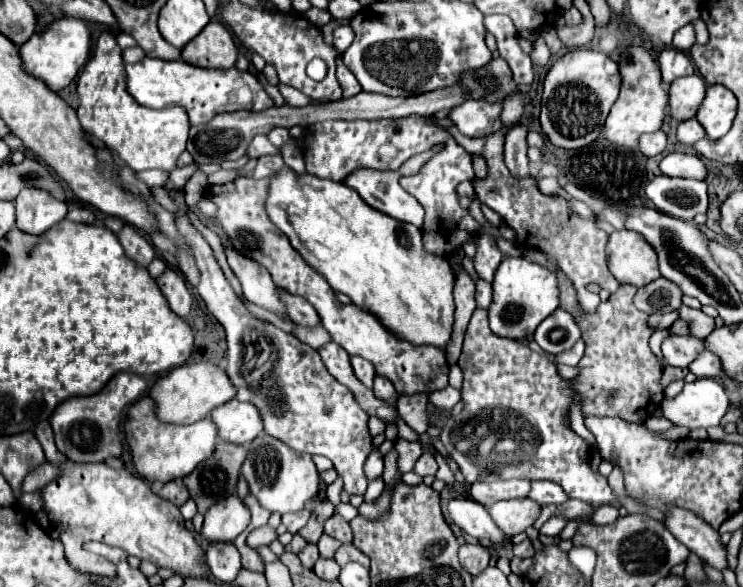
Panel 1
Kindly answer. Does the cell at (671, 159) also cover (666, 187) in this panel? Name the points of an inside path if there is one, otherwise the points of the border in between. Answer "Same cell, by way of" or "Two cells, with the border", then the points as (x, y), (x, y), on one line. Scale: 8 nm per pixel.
Two cells, with the border (662, 175), (706, 181)

